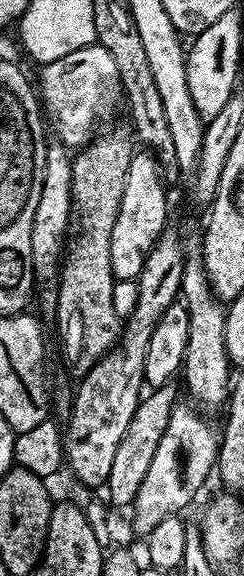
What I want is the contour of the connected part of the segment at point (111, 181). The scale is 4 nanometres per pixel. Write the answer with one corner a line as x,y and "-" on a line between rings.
97,139
71,160
71,202
77,221
79,217
80,231
75,240
70,240
65,262
57,275
59,296
53,318
59,322
63,355
75,381
87,376
96,361
118,344
121,334
121,320
113,309
116,277
109,261
109,241
133,154
132,140
128,139

